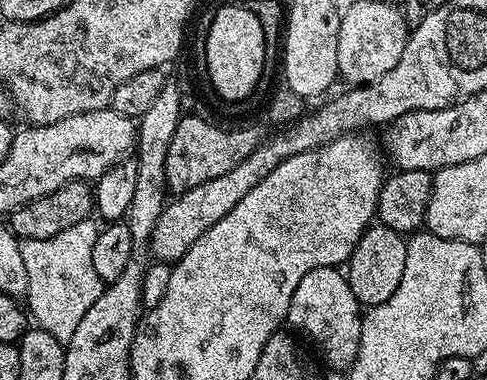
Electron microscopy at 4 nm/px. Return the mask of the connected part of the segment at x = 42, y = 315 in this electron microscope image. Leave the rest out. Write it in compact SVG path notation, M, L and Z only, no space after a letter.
M88 217L57 233L57 237L24 239L19 245L21 258L25 260L25 273L29 276L26 310L39 328L57 337L57 341L64 345L69 337L73 337L81 317L89 313L93 301L101 297L105 286L93 266L93 245L98 232L96 220Z

